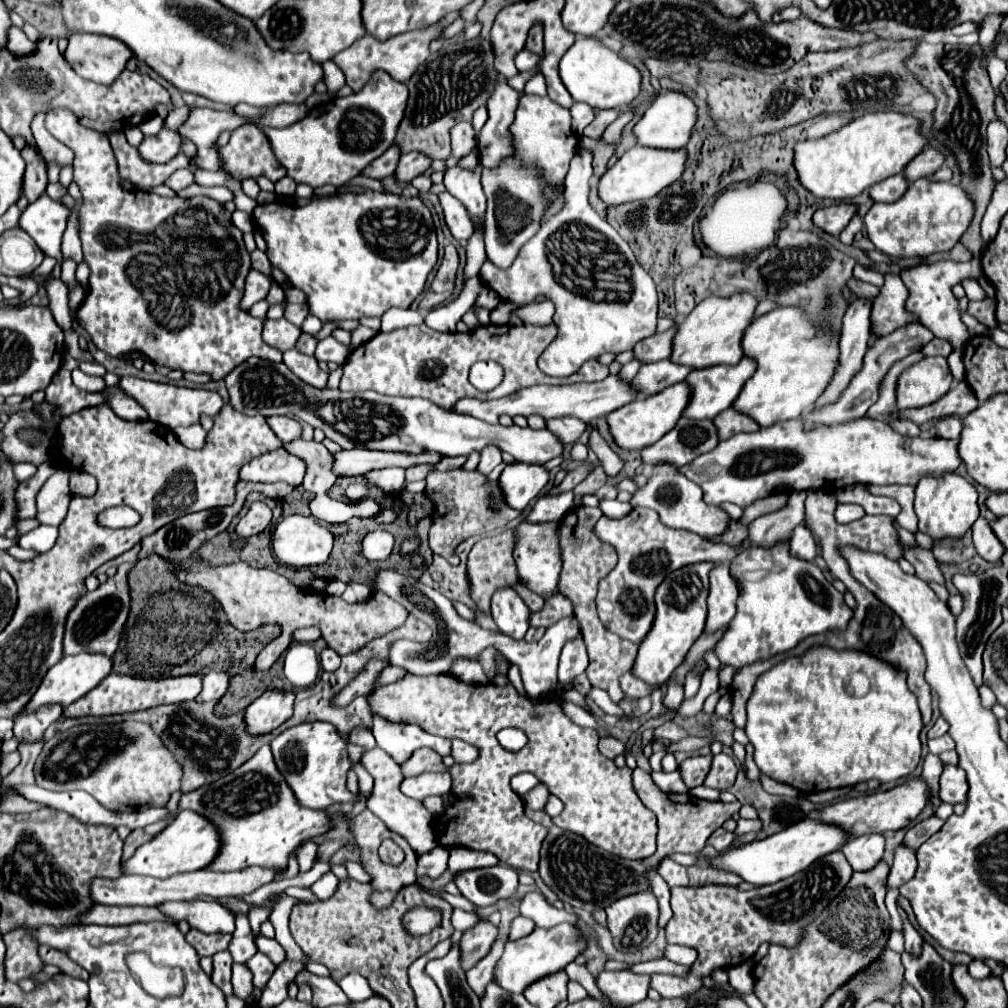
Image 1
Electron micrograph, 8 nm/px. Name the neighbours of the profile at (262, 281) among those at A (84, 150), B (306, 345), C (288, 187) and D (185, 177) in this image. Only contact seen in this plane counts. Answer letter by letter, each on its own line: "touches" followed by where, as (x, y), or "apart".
A: touches (243, 292)
B: apart
C: apart
D: apart

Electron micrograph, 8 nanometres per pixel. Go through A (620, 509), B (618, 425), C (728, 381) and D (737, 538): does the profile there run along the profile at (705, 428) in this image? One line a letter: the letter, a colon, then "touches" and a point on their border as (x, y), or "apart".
A: apart
B: touches (662, 436)
C: touches (697, 419)
D: apart

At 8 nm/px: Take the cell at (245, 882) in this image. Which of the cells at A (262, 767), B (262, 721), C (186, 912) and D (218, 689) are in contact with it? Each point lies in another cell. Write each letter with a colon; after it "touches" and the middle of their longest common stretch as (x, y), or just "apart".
A: touches (245, 867)
B: apart
C: touches (176, 901)
D: apart

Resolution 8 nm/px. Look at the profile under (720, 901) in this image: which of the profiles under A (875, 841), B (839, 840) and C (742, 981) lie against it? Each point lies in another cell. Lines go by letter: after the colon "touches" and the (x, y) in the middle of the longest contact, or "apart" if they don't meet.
A: touches (847, 860)
B: touches (800, 871)
C: touches (737, 964)

